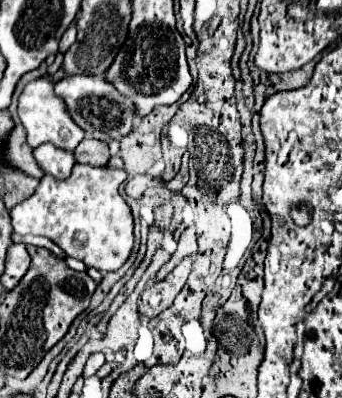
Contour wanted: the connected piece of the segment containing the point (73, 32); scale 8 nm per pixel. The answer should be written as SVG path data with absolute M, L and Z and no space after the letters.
M73 21L73 25L69 25L69 29L63 33L63 37L61 37L61 43L59 43L59 51L61 53L65 53L71 45L73 45L73 41L75 41L75 37L77 37L77 25L75 25L75 21Z

